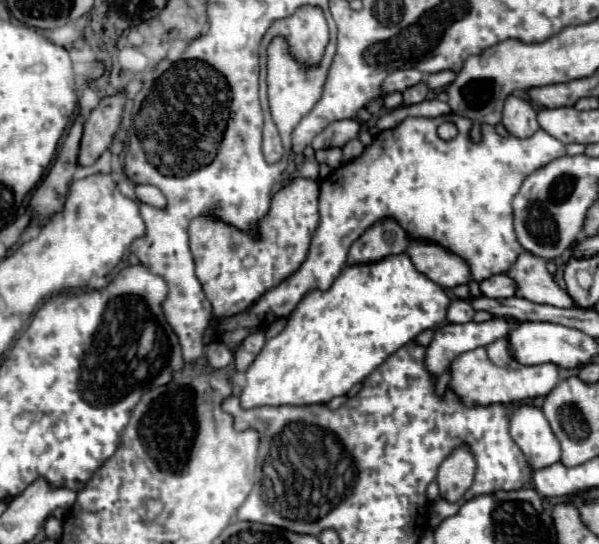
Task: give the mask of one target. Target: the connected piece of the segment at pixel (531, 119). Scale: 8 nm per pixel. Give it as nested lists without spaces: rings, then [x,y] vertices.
[[[509,95],[505,99],[501,125],[507,129],[509,135],[519,137],[519,139],[527,139],[539,129],[537,113],[535,113],[533,105],[525,99],[515,97],[515,95]]]

